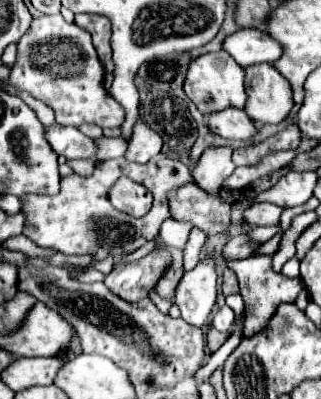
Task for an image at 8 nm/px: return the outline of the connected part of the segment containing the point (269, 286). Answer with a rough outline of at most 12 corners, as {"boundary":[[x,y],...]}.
{"boundary":[[269,256],[227,264],[245,300],[245,336],[267,326],[281,302],[303,290]]}

